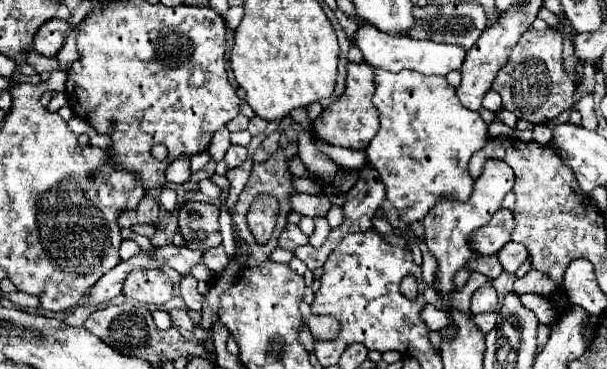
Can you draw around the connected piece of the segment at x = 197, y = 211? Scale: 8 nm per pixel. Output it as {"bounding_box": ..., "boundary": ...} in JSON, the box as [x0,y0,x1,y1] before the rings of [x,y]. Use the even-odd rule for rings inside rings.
{"bounding_box":[178,201,220,251],"boundary":[[[188,201],[180,207],[178,223],[186,247],[194,251],[204,251],[220,245],[218,207],[204,201]]]}

